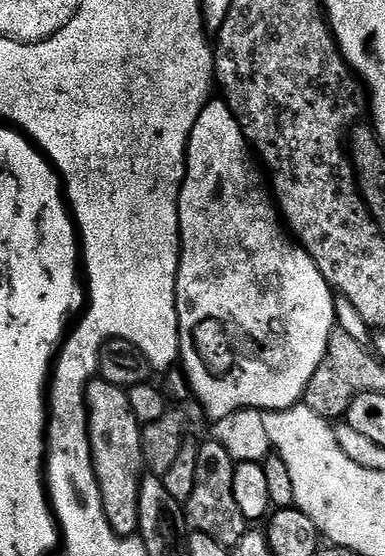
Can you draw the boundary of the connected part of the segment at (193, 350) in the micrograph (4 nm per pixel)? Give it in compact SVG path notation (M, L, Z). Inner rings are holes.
M224 100L209 101L203 108L199 120L195 120L195 128L189 137L189 152L185 155L185 183L181 185L181 195L177 201L181 225L181 263L177 269L177 331L181 337L180 365L185 365L185 374L189 377L189 386L193 389L194 396L201 401L202 408L213 420L226 417L237 410L264 412L286 410L298 405L305 397L305 389L311 376L315 376L315 368L319 368L319 360L323 360L323 356L330 351L329 338L335 329L335 291L319 272L315 260L311 260L308 252L287 233L279 217L278 207L271 201L266 179L259 166L257 171L256 165L258 166L258 163L251 153L251 147L245 141L243 132L235 116L229 111L227 103Z

